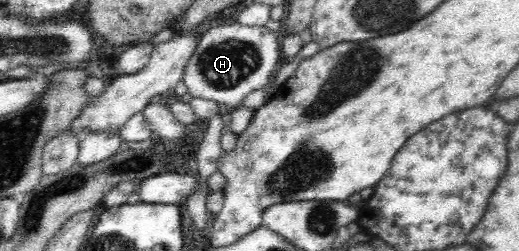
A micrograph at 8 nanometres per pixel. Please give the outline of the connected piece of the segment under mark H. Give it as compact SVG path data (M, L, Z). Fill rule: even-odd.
M236 21L211 28L199 36L182 80L193 99L213 101L224 109L235 110L244 106L244 100L251 92L269 90L271 78L277 74L279 60L281 49L277 32L268 30L266 26L247 26Z

